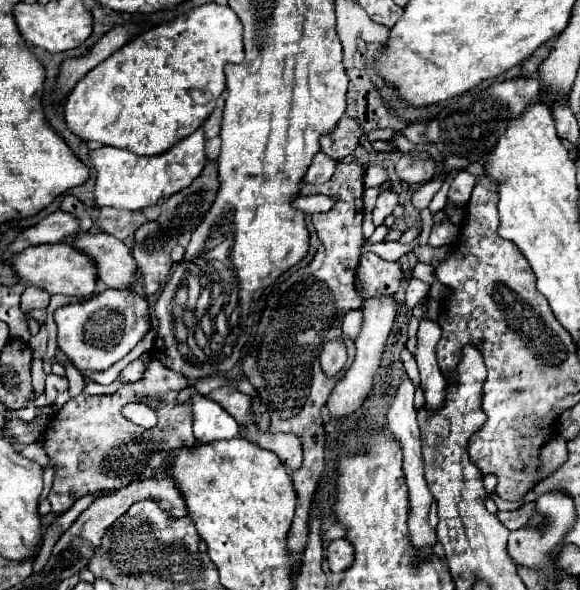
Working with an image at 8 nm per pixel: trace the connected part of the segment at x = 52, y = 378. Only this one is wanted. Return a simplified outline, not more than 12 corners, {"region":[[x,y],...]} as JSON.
{"region":[[49,375],[45,381],[47,399],[68,389],[68,380]]}

